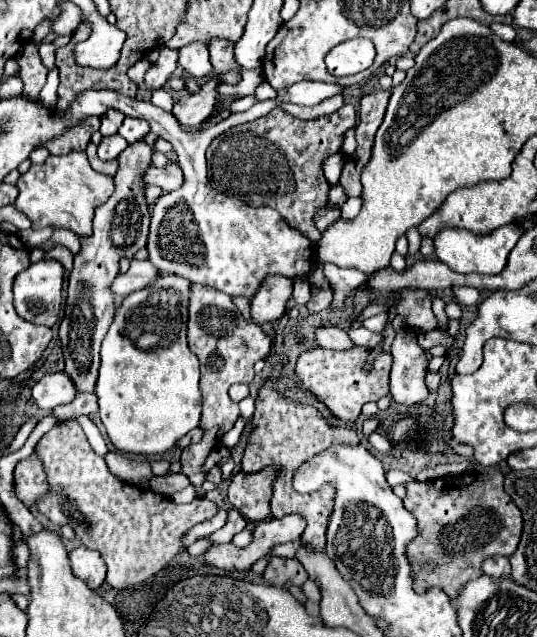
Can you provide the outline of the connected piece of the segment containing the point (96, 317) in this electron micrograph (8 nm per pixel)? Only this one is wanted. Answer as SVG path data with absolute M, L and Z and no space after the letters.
M137 141L119 155L119 171L115 175L113 195L95 209L91 237L81 237L81 249L75 255L73 271L69 275L65 315L59 325L59 341L65 355L65 371L75 381L79 391L93 391L99 369L99 347L113 321L115 301L111 293L111 281L119 271L123 257L133 255L147 245L149 235L149 205L145 201L143 173L151 165L151 145Z

